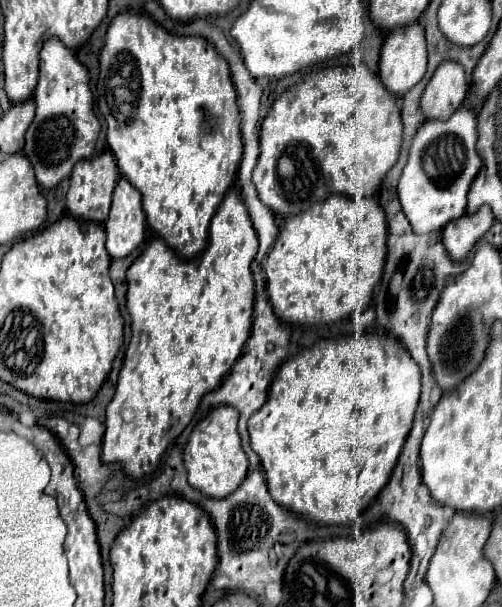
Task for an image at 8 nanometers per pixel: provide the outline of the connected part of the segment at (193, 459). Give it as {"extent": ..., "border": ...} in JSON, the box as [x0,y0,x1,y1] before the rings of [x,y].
{"extent":[183,406,247,498],"border":[[[229,406],[213,408],[201,424],[191,432],[189,442],[183,450],[183,464],[189,474],[189,484],[197,490],[205,492],[211,498],[225,498],[231,494],[247,474],[247,454],[241,448],[239,432],[237,432],[239,412]]]}

